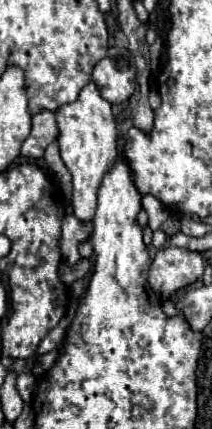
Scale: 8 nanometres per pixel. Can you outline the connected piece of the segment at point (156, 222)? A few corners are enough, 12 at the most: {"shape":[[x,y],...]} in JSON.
{"shape":[[152,195],[142,197],[152,231],[170,217],[166,205]]}

